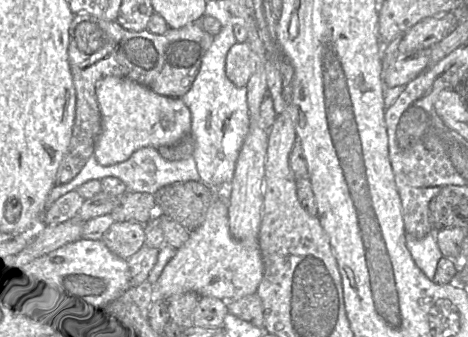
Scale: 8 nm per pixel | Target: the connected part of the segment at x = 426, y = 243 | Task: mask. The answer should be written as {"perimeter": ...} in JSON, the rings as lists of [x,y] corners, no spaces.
{"perimeter":[[[432,229],[422,239],[416,239],[410,235],[406,235],[406,248],[415,264],[430,280],[434,279],[437,264],[443,257],[437,244],[437,232]]]}

